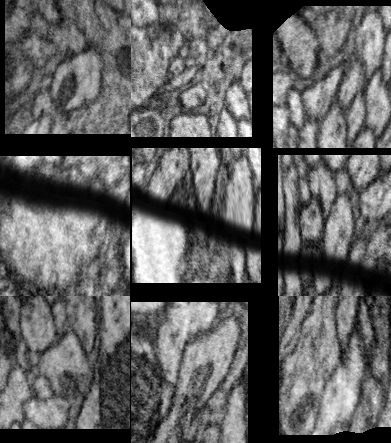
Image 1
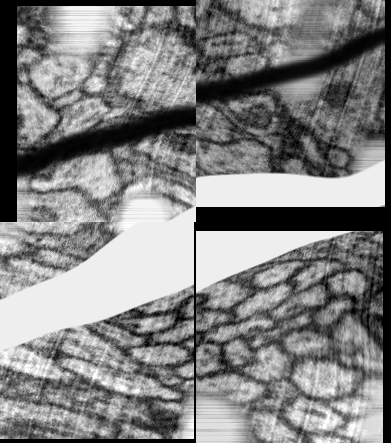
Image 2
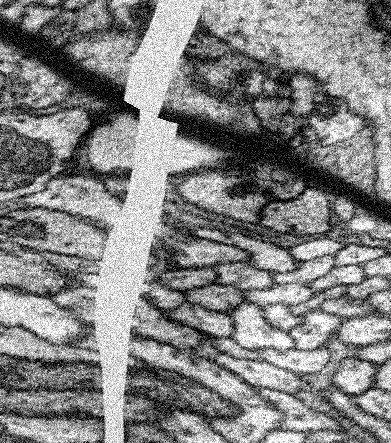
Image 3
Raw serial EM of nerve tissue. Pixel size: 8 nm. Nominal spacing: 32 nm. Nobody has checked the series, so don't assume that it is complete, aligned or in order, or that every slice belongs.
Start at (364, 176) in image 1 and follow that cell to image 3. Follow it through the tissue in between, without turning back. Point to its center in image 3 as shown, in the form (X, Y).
(354, 377)

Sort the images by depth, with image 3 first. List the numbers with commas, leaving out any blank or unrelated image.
3, 2, 1

